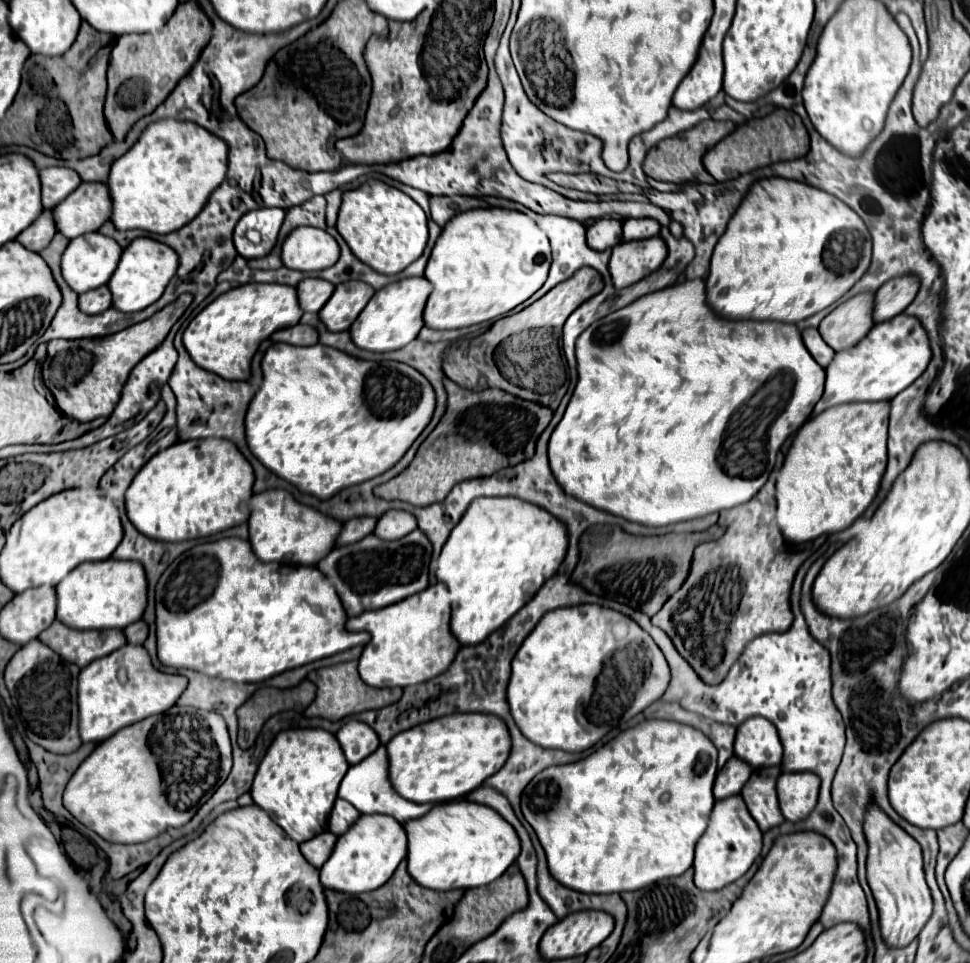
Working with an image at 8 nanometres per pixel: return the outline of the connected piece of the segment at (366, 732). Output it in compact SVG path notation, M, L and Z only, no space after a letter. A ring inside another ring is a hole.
M356 719L344 723L340 727L340 731L336 733L336 739L350 765L360 763L364 757L374 753L376 747L380 745L380 741L378 741L376 733L372 733L370 725L364 725L362 721L356 721Z

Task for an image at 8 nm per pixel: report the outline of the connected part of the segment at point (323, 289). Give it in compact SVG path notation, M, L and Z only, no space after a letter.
M304 279L298 283L296 289L298 289L298 303L302 311L318 313L324 307L324 303L330 299L334 285L324 279Z

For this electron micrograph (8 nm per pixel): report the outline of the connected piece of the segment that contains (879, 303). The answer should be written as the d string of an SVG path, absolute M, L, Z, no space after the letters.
M912 275L890 279L888 285L882 285L874 295L874 311L872 311L874 323L884 323L900 315L914 301L916 289L918 281Z

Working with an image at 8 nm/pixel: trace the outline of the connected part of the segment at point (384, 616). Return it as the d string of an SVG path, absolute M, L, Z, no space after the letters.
M442 583L384 609L350 617L346 629L370 633L370 641L358 661L358 673L370 687L408 687L424 683L448 669L452 657L460 649L460 643L450 633L450 597Z

